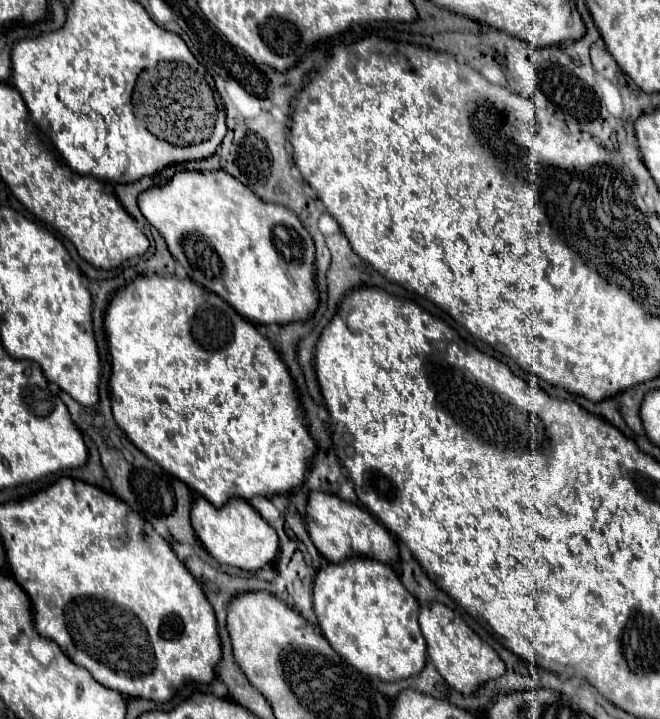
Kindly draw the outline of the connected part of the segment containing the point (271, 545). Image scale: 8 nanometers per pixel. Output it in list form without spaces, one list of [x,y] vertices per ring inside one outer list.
[[[198,496],[192,506],[192,528],[206,552],[214,556],[218,564],[240,570],[258,570],[276,560],[278,534],[246,500],[230,498],[222,508],[214,508],[206,498]]]

